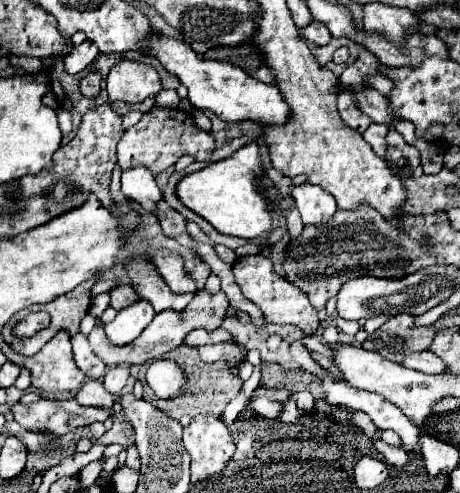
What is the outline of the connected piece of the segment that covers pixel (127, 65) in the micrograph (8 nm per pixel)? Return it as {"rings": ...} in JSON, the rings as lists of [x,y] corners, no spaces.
{"rings":[[[119,62],[107,76],[107,92],[112,102],[140,103],[161,92],[161,80],[153,66],[139,62]]]}

